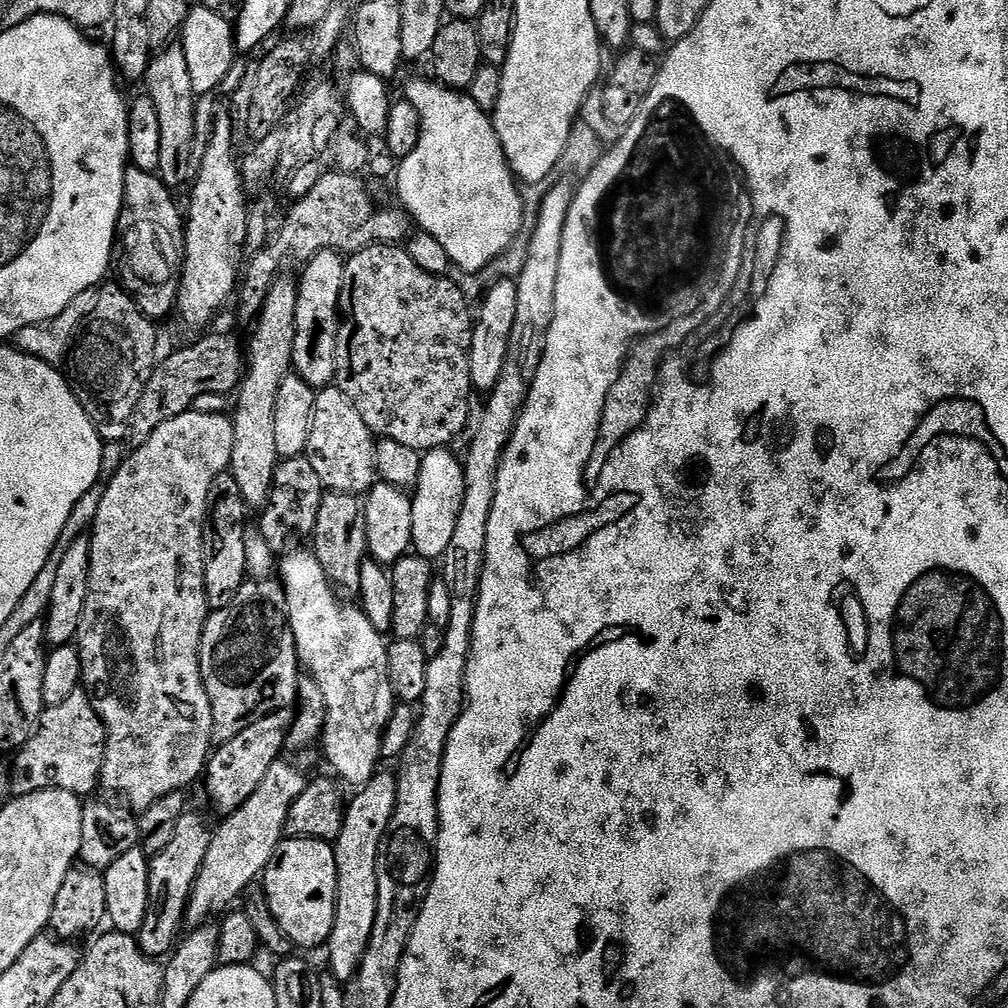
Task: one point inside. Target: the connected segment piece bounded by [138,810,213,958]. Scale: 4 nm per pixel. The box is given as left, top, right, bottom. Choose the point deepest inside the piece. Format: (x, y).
(172, 872)

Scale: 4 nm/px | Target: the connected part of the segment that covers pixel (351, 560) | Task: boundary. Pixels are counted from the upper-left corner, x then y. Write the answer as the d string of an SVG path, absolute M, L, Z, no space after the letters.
M328 492L318 506L316 531L310 537L314 555L322 570L341 593L359 593L361 564L368 556L368 543L364 529L364 505L361 497L345 492Z

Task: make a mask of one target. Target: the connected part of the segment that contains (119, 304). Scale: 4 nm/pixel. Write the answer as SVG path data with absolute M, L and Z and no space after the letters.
M119 286L101 287L98 291L98 304L94 306L94 314L86 325L87 334L81 335L78 347L71 353L72 376L67 377L69 388L76 396L77 404L84 407L84 413L92 419L92 428L98 430L101 441L120 442L128 435L128 424L134 414L134 406L152 376L156 367L155 338L157 325L143 316L131 296Z

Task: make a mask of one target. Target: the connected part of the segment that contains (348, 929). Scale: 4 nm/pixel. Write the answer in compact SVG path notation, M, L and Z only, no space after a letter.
M377 771L359 789L360 792L343 809L341 832L335 838L338 890L334 926L328 935L327 971L341 982L352 980L366 954L366 946L374 930L374 918L378 910L378 846L390 826L390 818L396 805L396 778L391 771Z

